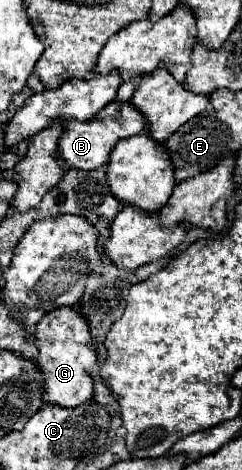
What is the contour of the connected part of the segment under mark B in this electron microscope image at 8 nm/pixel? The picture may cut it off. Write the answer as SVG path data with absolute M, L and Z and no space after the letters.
M110 102L106 108L102 108L102 112L98 112L98 116L94 116L94 120L90 120L90 124L78 124L78 120L66 122L64 132L58 140L56 158L64 160L68 170L70 168L96 170L106 164L106 158L110 158L114 144L118 144L120 140L124 140L128 136L142 134L144 130L146 130L146 120L142 120L142 116L138 116L138 112L134 112L134 108L130 108L130 102L126 102L126 104Z

